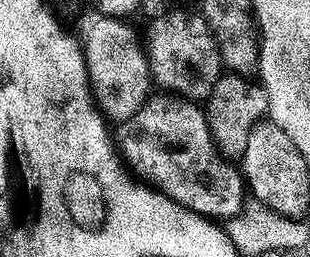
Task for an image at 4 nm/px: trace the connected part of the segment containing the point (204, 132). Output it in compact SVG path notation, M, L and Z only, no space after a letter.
M172 92L157 94L148 97L129 120L118 123L117 149L123 161L155 189L193 212L212 220L228 220L242 213L243 171L216 146L204 107Z

